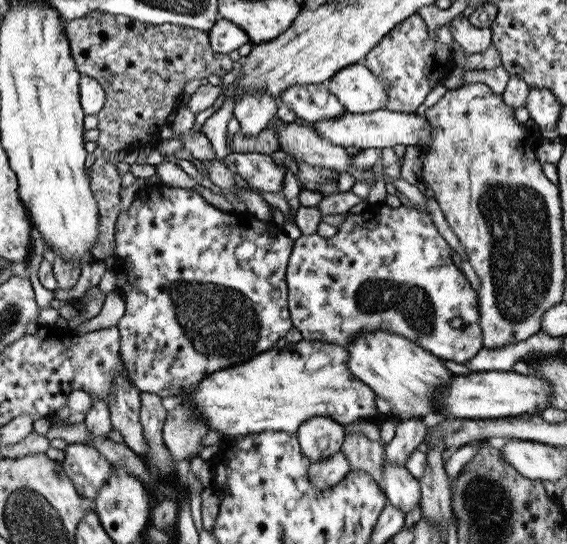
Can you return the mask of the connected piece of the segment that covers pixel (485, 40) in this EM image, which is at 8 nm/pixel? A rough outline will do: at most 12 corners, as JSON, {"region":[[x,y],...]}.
{"region":[[455,16],[449,28],[467,55],[491,45],[491,27],[477,28]]}

